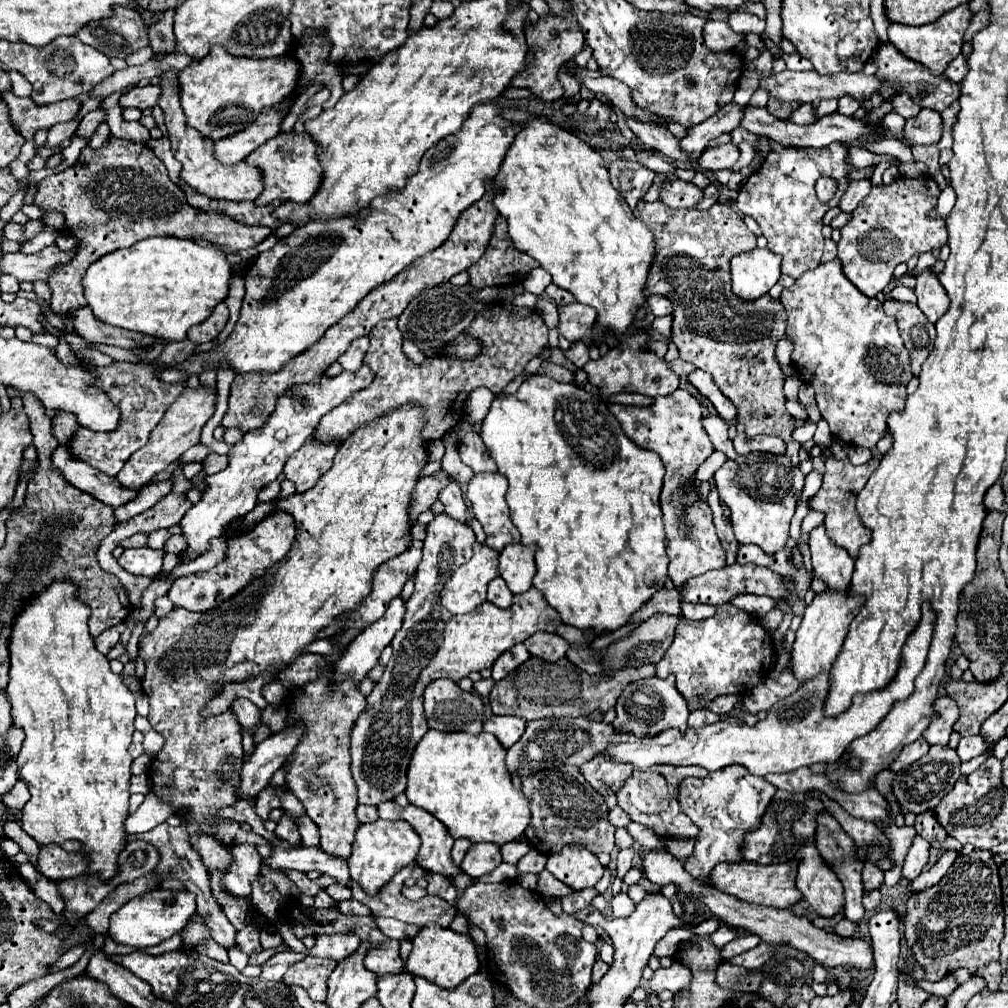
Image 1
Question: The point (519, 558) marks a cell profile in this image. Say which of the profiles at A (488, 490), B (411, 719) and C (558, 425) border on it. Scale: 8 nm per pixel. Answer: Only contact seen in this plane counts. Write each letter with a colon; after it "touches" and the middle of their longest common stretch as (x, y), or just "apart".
A: touches (509, 544)
B: touches (521, 593)
C: touches (534, 559)

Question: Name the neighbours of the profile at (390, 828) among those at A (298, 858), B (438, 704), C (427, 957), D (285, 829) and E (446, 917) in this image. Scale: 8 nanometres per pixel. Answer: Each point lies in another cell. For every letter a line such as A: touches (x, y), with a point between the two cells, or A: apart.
A: touches (348, 870)
B: apart
C: apart
D: apart
E: touches (383, 886)

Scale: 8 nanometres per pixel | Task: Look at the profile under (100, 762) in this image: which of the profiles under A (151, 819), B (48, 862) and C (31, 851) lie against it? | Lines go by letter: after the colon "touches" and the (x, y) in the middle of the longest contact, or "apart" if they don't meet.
A: touches (125, 826)
B: touches (85, 859)
C: touches (29, 835)

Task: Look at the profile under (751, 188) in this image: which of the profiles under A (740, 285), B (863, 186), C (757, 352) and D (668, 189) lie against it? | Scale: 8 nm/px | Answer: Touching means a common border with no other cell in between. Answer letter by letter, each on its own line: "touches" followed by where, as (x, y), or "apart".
A: touches (776, 254)
B: touches (843, 192)
C: touches (737, 211)
D: apart

